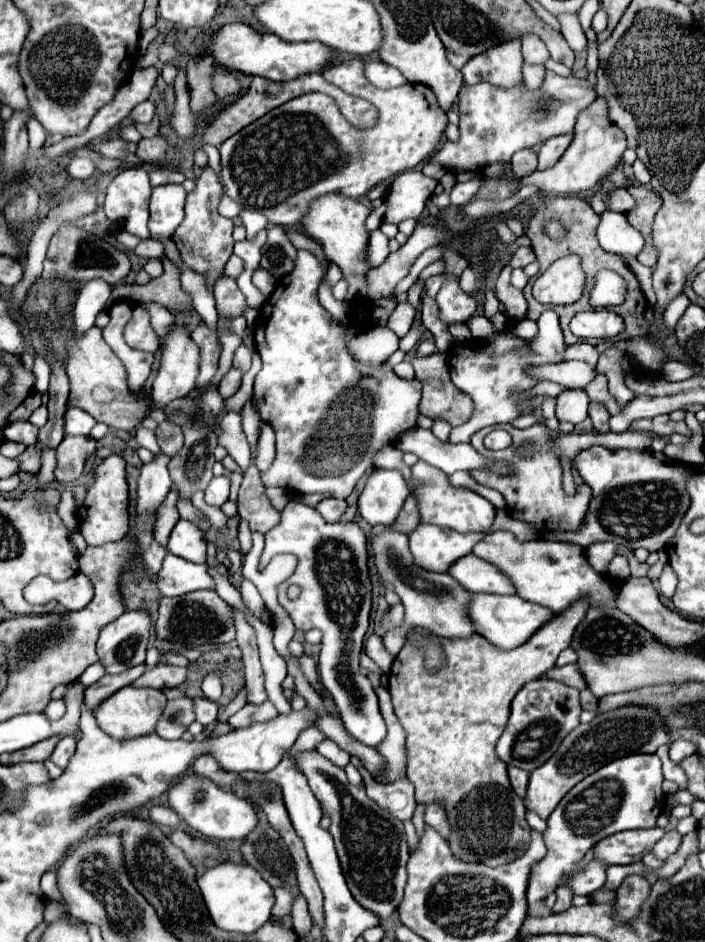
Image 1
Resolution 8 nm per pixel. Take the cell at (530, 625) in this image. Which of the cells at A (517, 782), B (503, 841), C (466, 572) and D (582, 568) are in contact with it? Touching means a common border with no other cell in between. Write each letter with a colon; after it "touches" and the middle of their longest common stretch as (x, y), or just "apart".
A: apart
B: touches (517, 646)
C: touches (492, 593)
D: touches (535, 603)

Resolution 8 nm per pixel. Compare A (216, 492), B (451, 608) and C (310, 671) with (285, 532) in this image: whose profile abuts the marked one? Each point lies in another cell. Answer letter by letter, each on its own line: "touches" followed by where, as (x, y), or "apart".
A: apart
B: touches (367, 543)
C: touches (318, 677)

